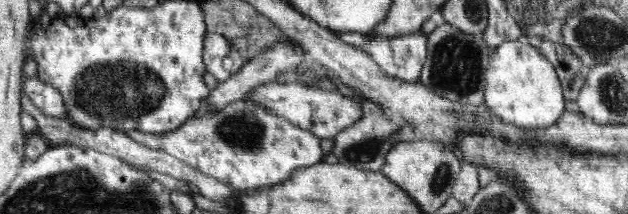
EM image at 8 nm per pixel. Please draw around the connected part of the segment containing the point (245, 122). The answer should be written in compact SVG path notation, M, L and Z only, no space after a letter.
M206 98L202 107L175 130L154 134L131 129L127 134L134 141L177 157L200 173L227 183L238 191L254 191L282 184L295 169L324 161L321 138L296 127L264 106L237 99L214 112L208 105L210 100Z

